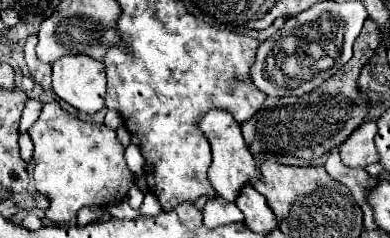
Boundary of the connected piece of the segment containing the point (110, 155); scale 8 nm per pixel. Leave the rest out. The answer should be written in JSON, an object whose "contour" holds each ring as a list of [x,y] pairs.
{"contour":[[[45,104],[29,136],[35,144],[35,188],[51,198],[45,218],[53,222],[71,222],[85,206],[107,206],[109,202],[125,200],[129,188],[135,184],[135,176],[125,162],[125,148],[105,124],[81,122],[59,104]]]}

